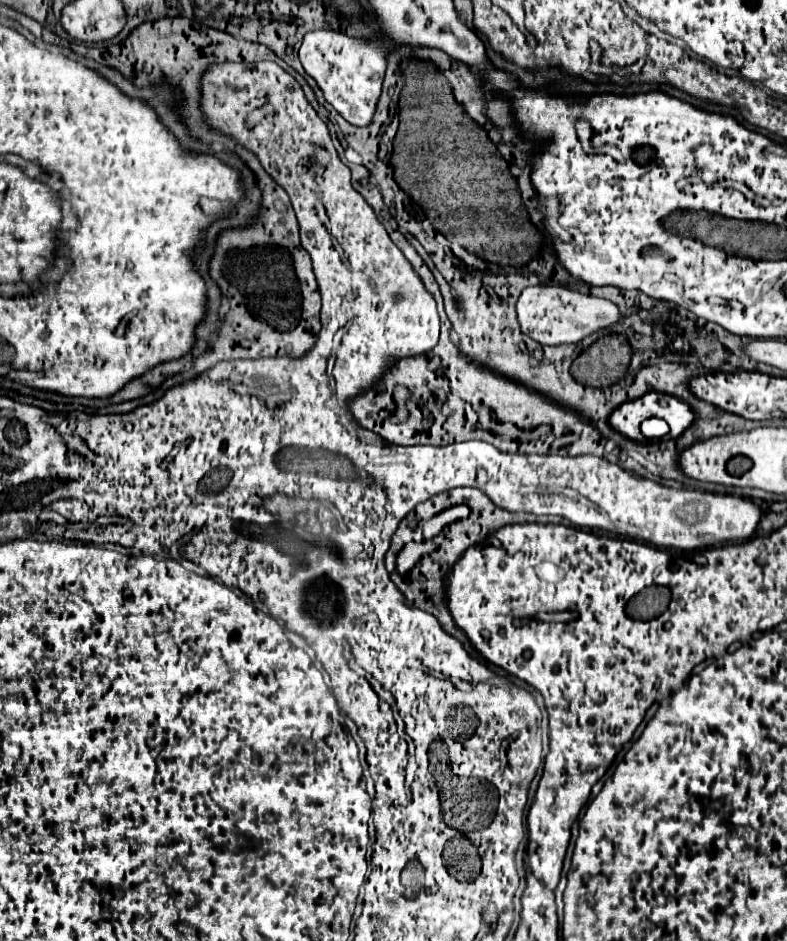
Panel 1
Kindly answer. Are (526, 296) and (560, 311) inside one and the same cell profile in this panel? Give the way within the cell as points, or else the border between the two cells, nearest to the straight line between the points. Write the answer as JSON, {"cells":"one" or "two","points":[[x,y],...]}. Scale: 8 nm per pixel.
{"cells":"one","points":[[542,303]]}

